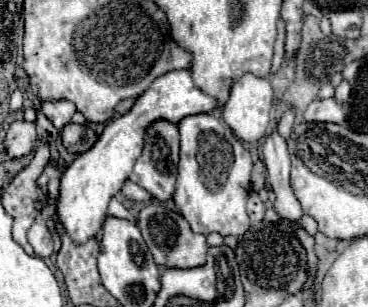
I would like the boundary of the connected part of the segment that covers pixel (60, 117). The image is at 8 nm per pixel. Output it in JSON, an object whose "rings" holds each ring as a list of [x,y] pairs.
{"rings":[[[47,100],[47,102],[43,102],[41,110],[53,122],[53,126],[57,130],[61,130],[65,124],[69,124],[71,122],[71,116],[75,114],[73,102],[67,102],[67,100],[57,100],[57,102]]]}

